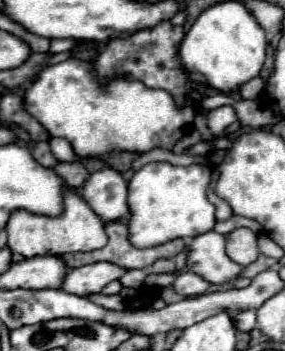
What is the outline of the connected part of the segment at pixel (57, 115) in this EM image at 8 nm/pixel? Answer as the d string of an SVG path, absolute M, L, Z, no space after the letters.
M67 59L41 69L23 91L23 107L51 137L67 139L81 157L105 155L109 151L145 153L155 147L173 149L173 145L193 127L195 117L193 105L179 109L167 91L149 89L139 81L117 77L101 89L95 83L91 63L79 59Z

